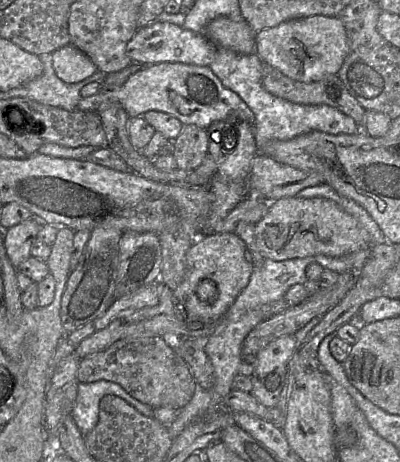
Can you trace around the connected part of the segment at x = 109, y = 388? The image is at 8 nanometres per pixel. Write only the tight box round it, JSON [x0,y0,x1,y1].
[71,380,154,436]

